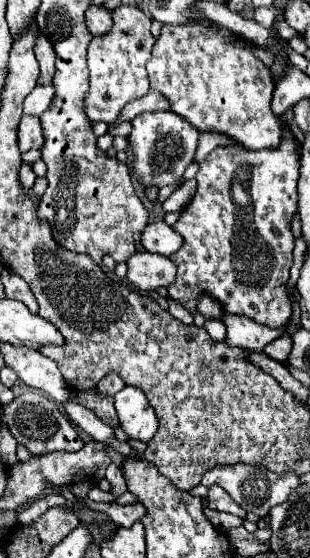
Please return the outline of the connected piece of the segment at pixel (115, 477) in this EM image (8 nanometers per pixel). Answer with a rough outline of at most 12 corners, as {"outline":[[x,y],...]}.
{"outline":[[117,464],[107,468],[111,492],[115,498],[125,494],[127,484]]}

